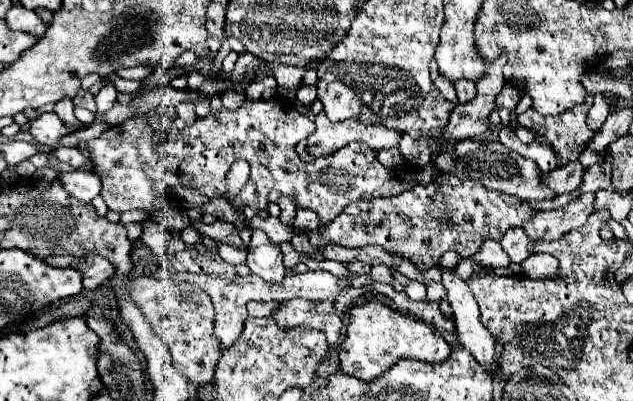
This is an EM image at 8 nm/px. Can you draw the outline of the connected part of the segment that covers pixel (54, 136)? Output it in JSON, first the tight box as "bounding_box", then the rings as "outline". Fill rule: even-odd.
{"bounding_box":[31,112,89,148],"outline":[[[49,112],[49,114],[41,114],[37,120],[33,120],[31,134],[37,138],[37,142],[47,144],[47,146],[51,146],[51,148],[57,148],[63,136],[73,134],[73,132],[83,130],[83,128],[89,128],[89,124],[69,126],[69,124],[65,124],[55,112]]]}

